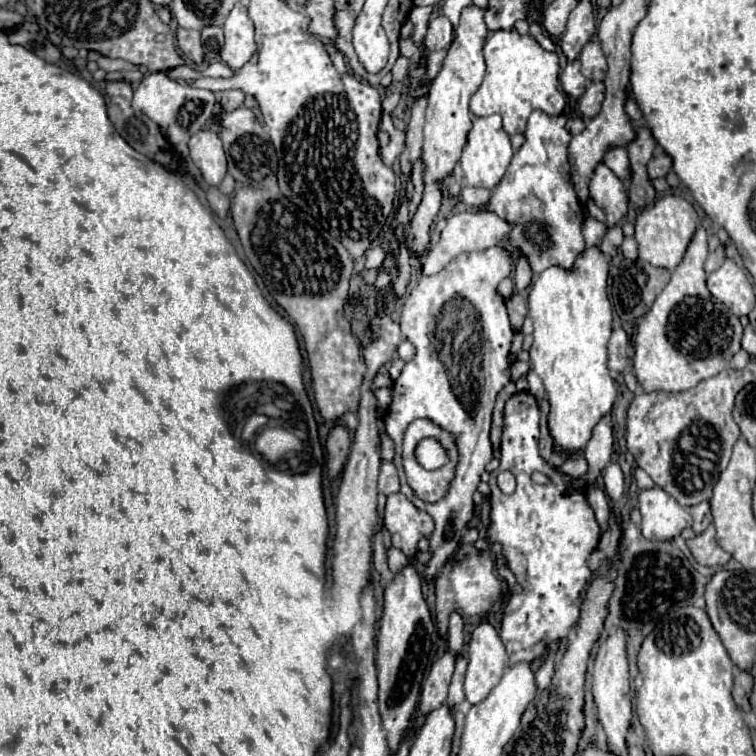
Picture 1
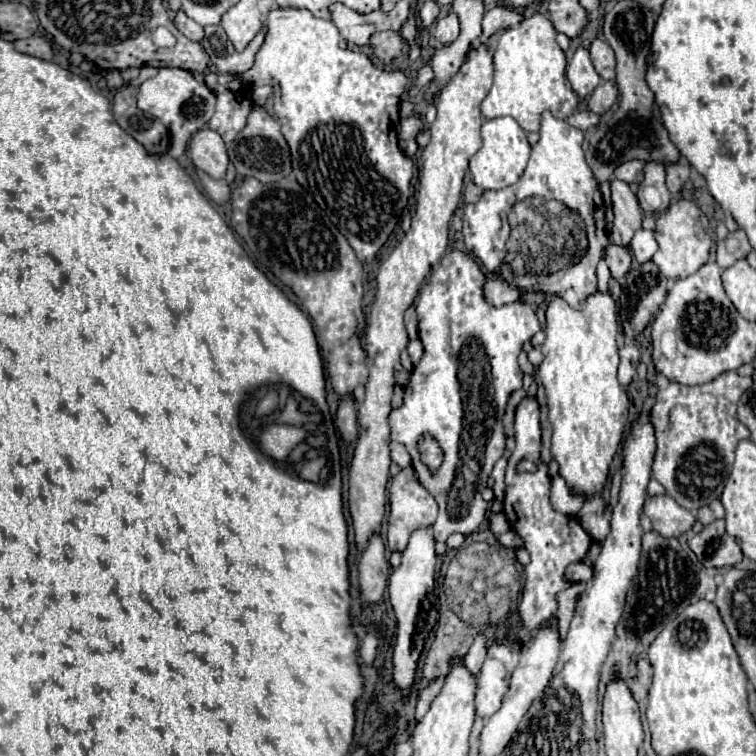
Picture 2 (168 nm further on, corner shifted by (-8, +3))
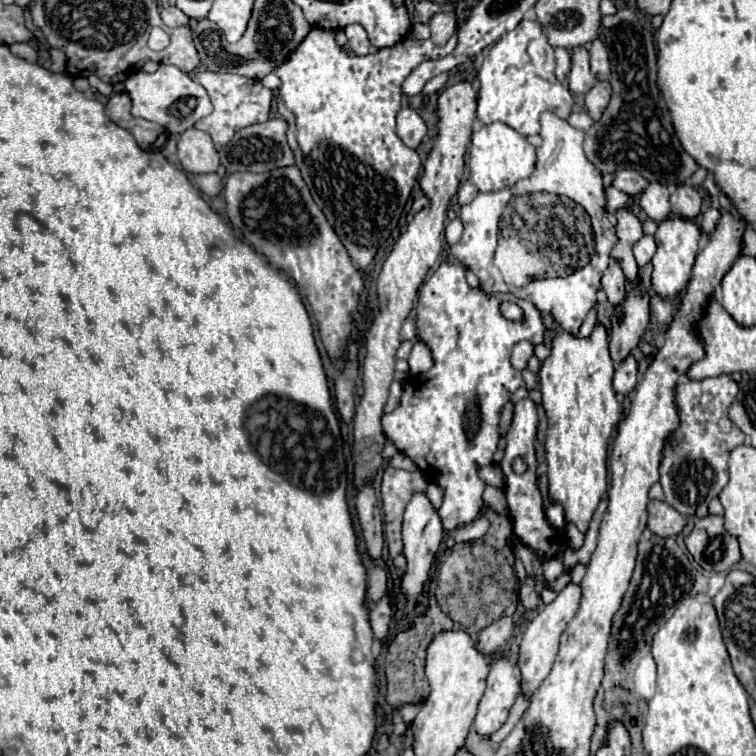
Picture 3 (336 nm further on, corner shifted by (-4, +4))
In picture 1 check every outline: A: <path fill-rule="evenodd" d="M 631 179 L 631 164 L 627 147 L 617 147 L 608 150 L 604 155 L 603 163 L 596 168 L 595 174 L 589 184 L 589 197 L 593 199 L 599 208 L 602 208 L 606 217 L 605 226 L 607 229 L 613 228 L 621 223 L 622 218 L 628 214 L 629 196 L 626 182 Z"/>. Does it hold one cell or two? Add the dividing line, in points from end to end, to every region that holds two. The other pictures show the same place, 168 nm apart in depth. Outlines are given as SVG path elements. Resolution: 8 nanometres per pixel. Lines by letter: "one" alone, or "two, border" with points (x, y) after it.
A: two, border (602, 163), (620, 180), (625, 182)

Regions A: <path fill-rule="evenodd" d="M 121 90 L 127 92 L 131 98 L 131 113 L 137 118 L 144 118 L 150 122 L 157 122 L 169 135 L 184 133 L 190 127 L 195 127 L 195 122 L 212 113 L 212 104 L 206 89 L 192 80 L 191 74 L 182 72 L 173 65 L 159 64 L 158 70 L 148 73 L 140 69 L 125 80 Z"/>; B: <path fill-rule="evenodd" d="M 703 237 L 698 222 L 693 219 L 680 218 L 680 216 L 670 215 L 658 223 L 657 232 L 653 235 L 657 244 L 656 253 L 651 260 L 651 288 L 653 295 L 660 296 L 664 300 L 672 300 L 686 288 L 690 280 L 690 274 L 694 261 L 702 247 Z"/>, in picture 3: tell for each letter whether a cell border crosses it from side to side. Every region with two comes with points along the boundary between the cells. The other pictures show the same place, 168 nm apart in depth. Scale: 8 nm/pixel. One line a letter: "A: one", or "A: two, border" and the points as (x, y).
A: one
B: one

